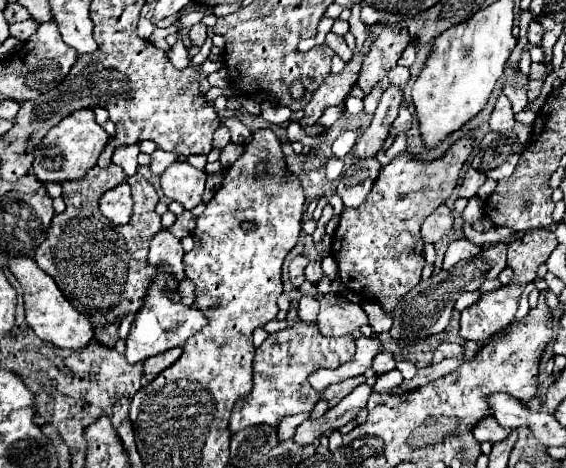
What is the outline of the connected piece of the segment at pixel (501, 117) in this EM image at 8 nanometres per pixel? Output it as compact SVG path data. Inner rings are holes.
M501 95L491 113L489 127L493 131L509 131L509 129L513 129L513 123L515 123L515 119L513 119L513 111L511 111L511 101L505 95Z

